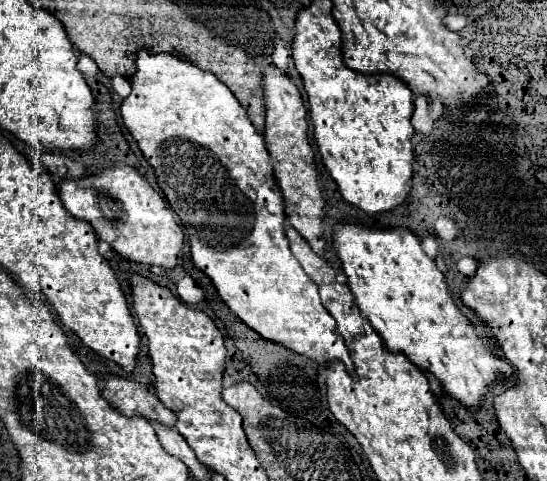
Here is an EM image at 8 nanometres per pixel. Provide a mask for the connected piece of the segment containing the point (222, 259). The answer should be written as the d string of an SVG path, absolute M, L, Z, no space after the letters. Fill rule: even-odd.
M140 50L136 68L130 80L132 94L122 104L122 118L144 158L156 170L158 186L166 194L172 210L182 218L194 264L214 282L224 304L264 340L282 344L318 362L318 366L340 360L348 374L354 374L350 352L342 336L336 334L336 320L322 306L318 286L290 252L284 234L286 212L282 190L274 180L264 136L252 126L246 110L212 72L202 72L198 66L176 56Z

